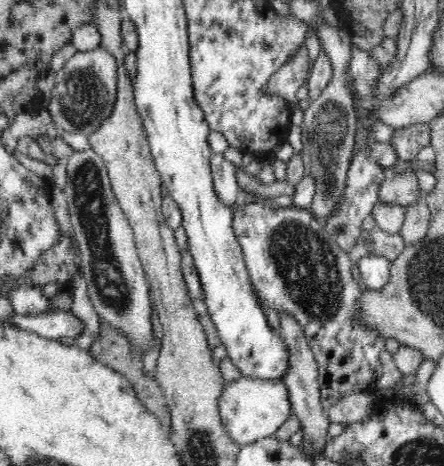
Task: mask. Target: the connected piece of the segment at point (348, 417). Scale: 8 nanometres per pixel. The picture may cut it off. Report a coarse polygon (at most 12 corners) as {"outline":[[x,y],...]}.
{"outline":[[358,393],[333,406],[330,423],[353,425],[373,411],[374,396]]}

